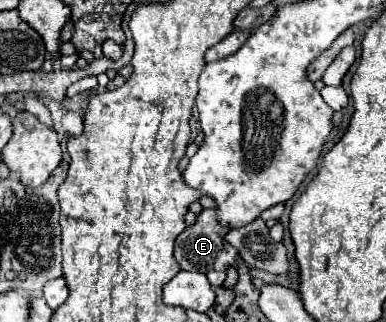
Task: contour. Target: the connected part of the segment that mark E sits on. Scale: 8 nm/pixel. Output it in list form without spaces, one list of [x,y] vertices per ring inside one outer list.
[[[202,210],[202,214],[198,214],[196,224],[186,228],[178,236],[176,248],[174,248],[176,262],[180,264],[182,270],[204,272],[204,274],[210,270],[226,270],[230,266],[238,266],[236,264],[238,250],[226,242],[226,234],[228,234],[228,228],[216,220],[216,210]]]

